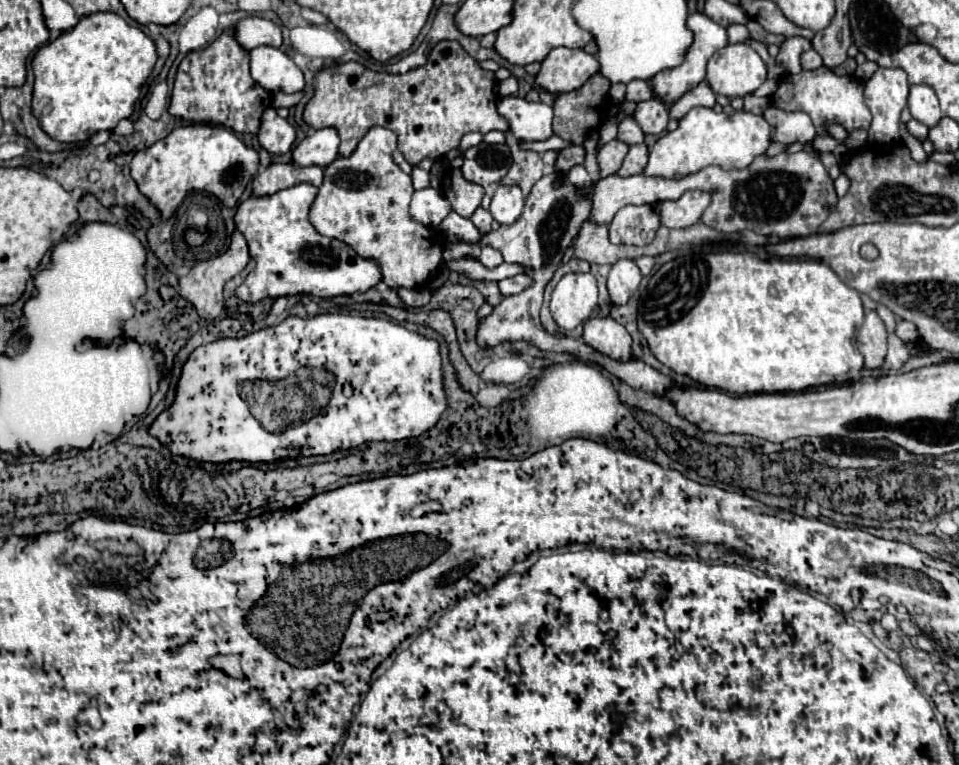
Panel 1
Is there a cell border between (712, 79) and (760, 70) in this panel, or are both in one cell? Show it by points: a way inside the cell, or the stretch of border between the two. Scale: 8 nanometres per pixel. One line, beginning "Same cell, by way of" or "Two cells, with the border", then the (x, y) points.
Same cell, by way of (738, 78)

